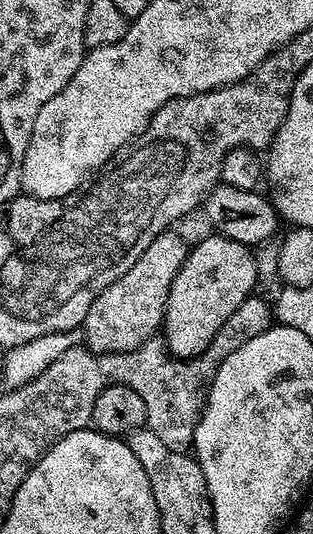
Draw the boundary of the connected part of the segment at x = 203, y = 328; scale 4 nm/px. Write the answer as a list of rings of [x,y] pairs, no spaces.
[[[210,234],[207,240],[200,241],[195,248],[193,245],[187,251],[184,266],[180,266],[180,274],[176,274],[168,294],[164,339],[170,355],[180,360],[191,360],[193,356],[199,356],[214,341],[220,326],[224,326],[224,322],[236,314],[236,306],[243,304],[257,289],[254,287],[258,284],[258,264],[250,252],[253,251],[247,245],[232,242],[226,236],[217,234]]]

